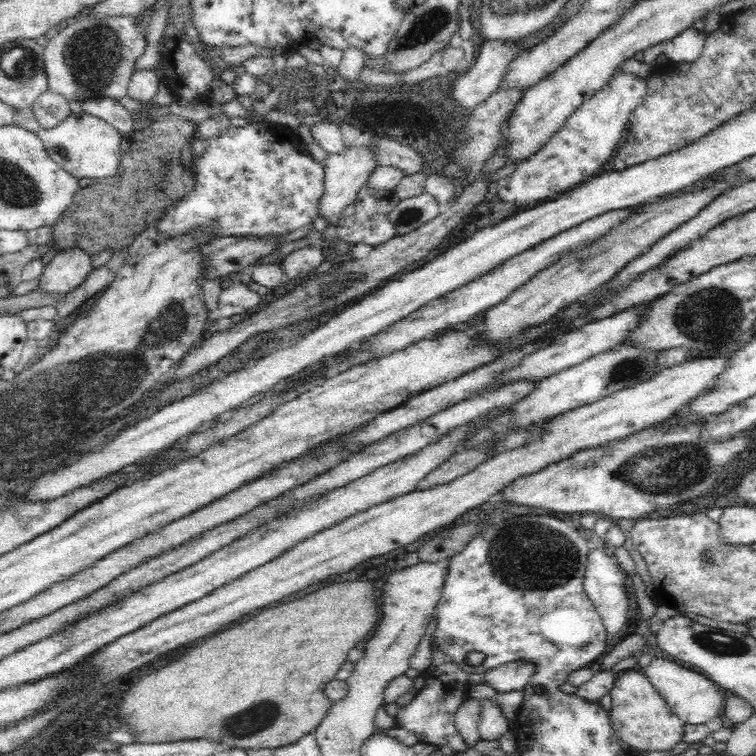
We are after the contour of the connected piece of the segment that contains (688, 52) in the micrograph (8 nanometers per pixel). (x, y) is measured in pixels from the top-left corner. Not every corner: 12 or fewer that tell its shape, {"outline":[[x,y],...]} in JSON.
{"outline":[[686,28],[670,40],[643,50],[642,63],[654,65],[665,53],[674,63],[700,56],[706,31]]}

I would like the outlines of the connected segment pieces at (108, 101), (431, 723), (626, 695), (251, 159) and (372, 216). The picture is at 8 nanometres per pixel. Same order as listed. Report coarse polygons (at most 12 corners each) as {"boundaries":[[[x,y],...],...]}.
{"boundaries":[[[108,97],[74,102],[76,111],[105,120],[120,133],[134,132],[134,114]],[[435,644],[425,686],[395,717],[419,742],[465,752],[470,674]],[[640,669],[616,675],[610,719],[642,753],[670,754],[685,723]],[[230,125],[191,160],[168,238],[312,224],[322,165],[295,129]],[[362,187],[335,220],[338,237],[373,247],[396,237],[394,190]]]}

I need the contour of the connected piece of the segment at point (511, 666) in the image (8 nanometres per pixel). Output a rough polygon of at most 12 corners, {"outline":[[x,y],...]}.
{"outline":[[517,659],[488,671],[498,693],[524,690],[536,663]]}

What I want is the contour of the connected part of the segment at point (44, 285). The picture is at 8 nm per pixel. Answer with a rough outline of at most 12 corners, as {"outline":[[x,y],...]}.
{"outline":[[78,246],[58,251],[39,289],[64,294],[84,282],[91,256]]}

